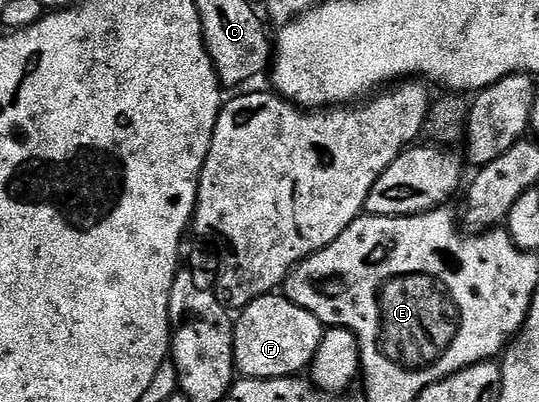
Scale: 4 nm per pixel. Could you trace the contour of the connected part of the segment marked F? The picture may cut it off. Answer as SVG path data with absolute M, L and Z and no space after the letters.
M267 295L248 303L234 321L234 367L243 378L267 381L273 377L293 377L301 374L313 361L322 343L324 327L316 315L304 311L284 295Z

